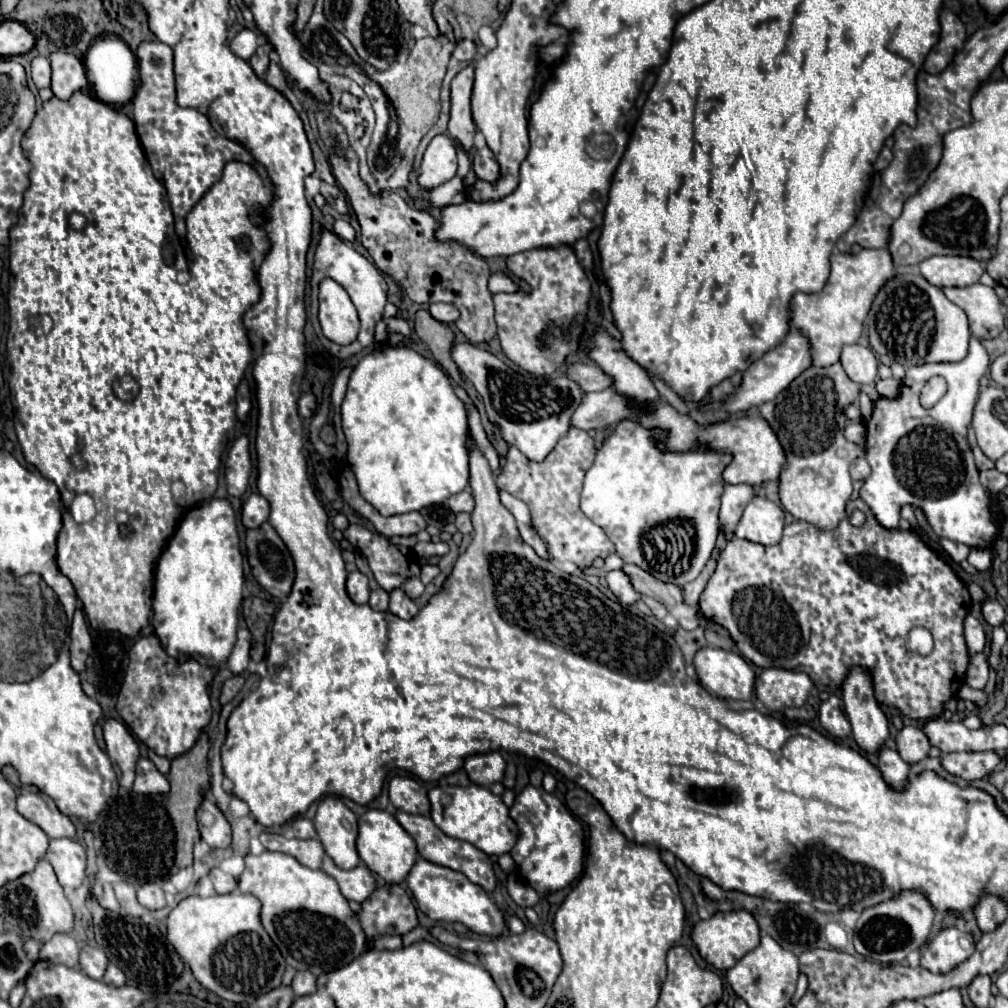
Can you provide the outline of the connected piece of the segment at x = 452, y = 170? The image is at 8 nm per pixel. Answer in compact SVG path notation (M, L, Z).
M440 134L434 136L428 144L422 160L422 172L418 176L418 182L422 188L436 188L444 182L448 182L456 174L456 148L450 140L450 136Z

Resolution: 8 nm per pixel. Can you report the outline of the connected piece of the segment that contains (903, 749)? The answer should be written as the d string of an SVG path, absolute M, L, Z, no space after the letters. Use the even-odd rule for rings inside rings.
M904 726L896 736L896 744L898 744L898 754L908 764L916 764L924 760L930 750L928 736L916 726Z

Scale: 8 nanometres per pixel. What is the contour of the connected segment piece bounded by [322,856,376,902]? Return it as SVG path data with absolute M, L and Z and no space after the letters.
M324 856L324 864L322 864L322 870L332 876L342 894L348 898L348 900L354 900L354 902L364 902L368 900L368 896L372 896L372 892L376 890L376 880L374 880L374 874L366 868L366 864L360 864L352 870L342 870L338 868L330 856Z

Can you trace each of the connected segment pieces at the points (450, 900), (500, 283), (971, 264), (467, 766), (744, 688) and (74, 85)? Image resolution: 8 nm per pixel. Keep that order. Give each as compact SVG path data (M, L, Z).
M418 858L414 868L410 870L406 882L408 882L420 910L428 918L444 920L444 922L460 922L476 934L500 936L504 932L506 922L504 922L502 910L492 902L490 894L484 888L470 882L462 872L456 872L452 868L438 866L438 864L424 860L424 858Z
M504 272L492 274L490 280L488 280L488 288L490 288L492 294L498 294L498 292L518 292L520 290L518 284L510 276L506 276Z
M932 256L922 260L918 270L936 288L964 288L980 280L984 266L964 256Z
M500 752L476 754L464 760L464 770L468 778L480 786L490 786L494 782L500 782L504 776L504 768L506 760L500 756Z
M706 646L696 652L694 668L700 684L718 698L752 698L754 672L740 654Z
M54 52L50 56L50 64L52 64L52 92L56 98L68 100L76 90L88 86L86 70L76 56Z

